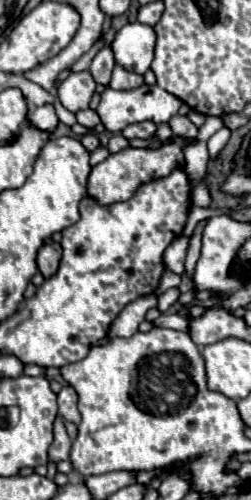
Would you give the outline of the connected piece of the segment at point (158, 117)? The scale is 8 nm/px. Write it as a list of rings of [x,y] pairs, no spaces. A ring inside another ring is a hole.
[[[143,84],[135,90],[113,90],[113,88],[105,88],[105,92],[101,94],[99,106],[97,106],[97,114],[101,118],[101,122],[105,124],[105,128],[109,132],[121,132],[125,126],[129,124],[137,124],[137,122],[155,122],[155,124],[163,124],[167,122],[171,116],[177,114],[181,106],[181,100],[169,92],[165,92],[163,88],[159,88],[157,84],[149,86]]]

